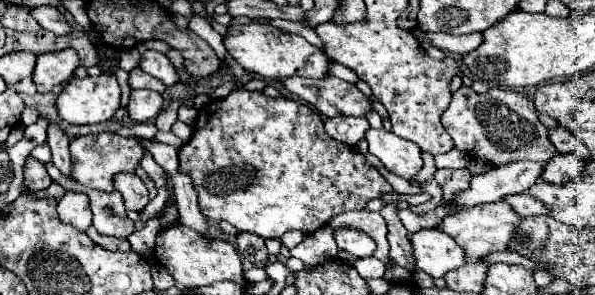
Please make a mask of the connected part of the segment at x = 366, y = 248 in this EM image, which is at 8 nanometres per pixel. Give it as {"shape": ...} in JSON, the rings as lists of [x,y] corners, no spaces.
{"shape":[[[336,229],[336,243],[356,257],[370,257],[376,249],[376,241],[358,229]]]}

